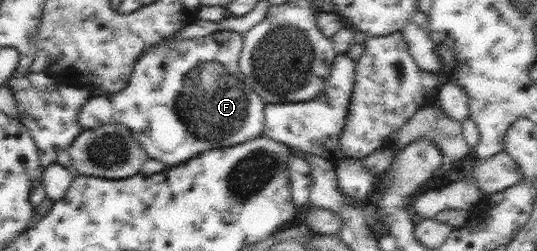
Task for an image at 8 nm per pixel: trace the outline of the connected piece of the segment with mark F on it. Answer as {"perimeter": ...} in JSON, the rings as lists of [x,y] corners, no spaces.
{"perimeter":[[[218,30],[201,38],[176,38],[153,45],[138,58],[122,91],[90,96],[78,111],[78,125],[82,129],[92,129],[102,124],[122,123],[146,150],[148,158],[162,162],[166,168],[182,164],[210,149],[228,148],[254,140],[264,132],[266,103],[240,71],[242,48],[243,34],[232,30]]]}

